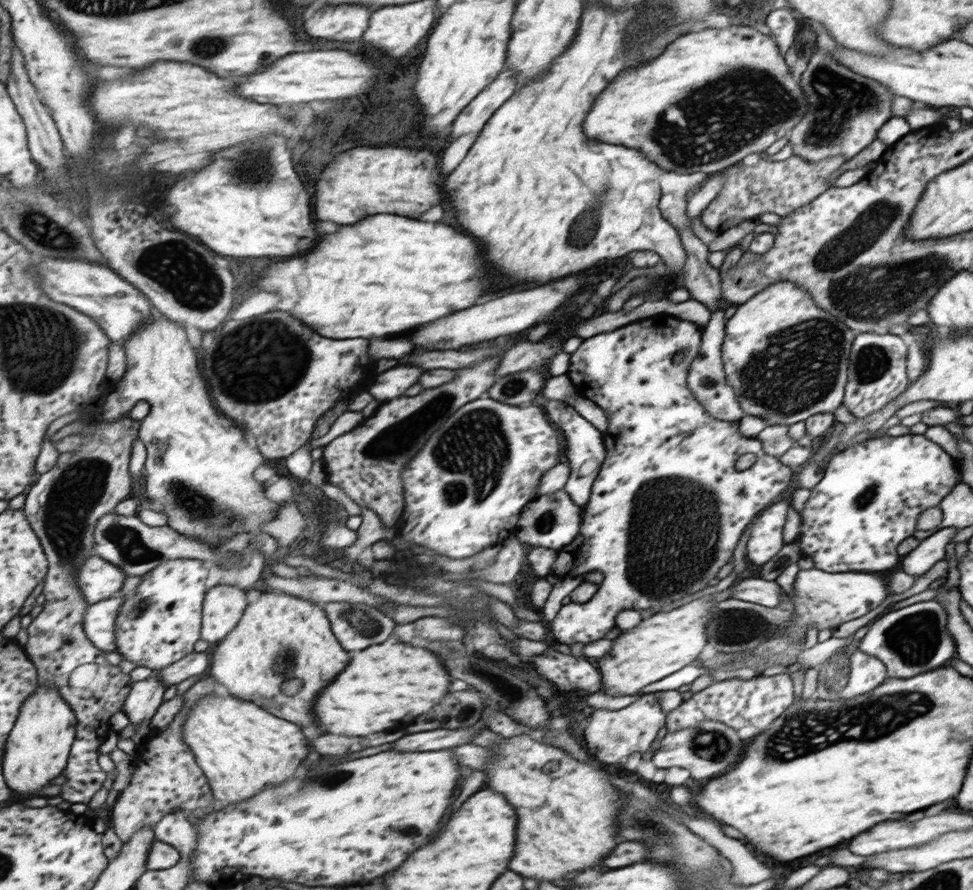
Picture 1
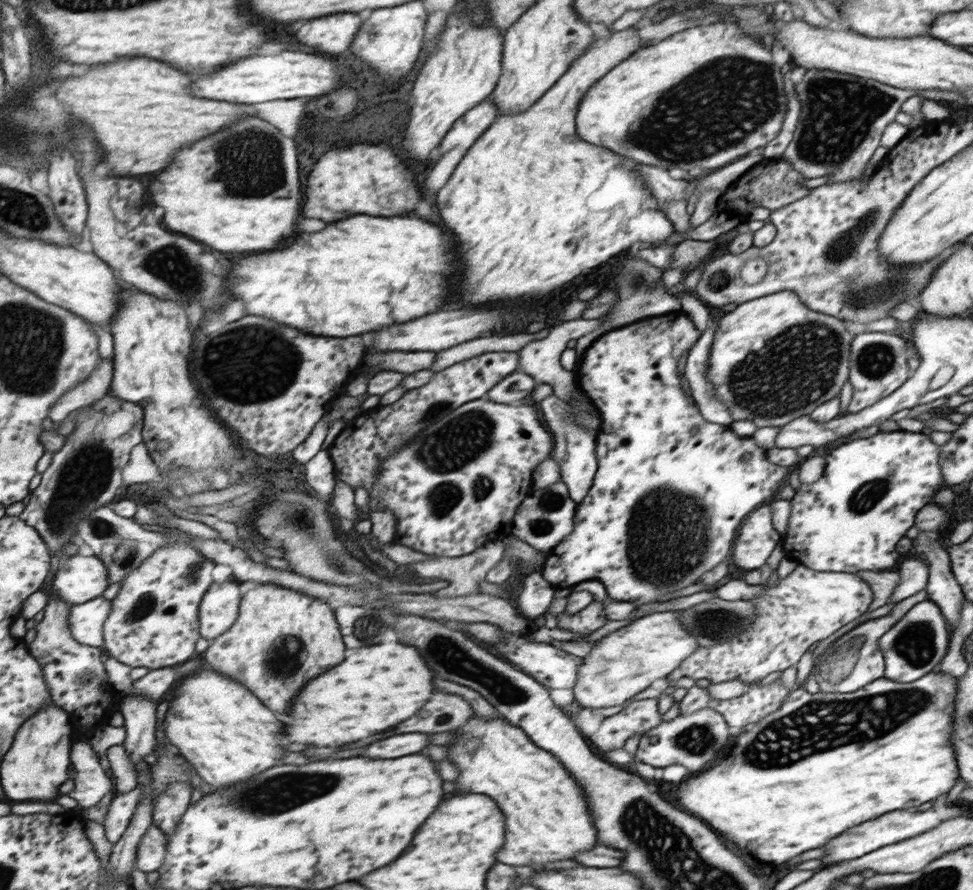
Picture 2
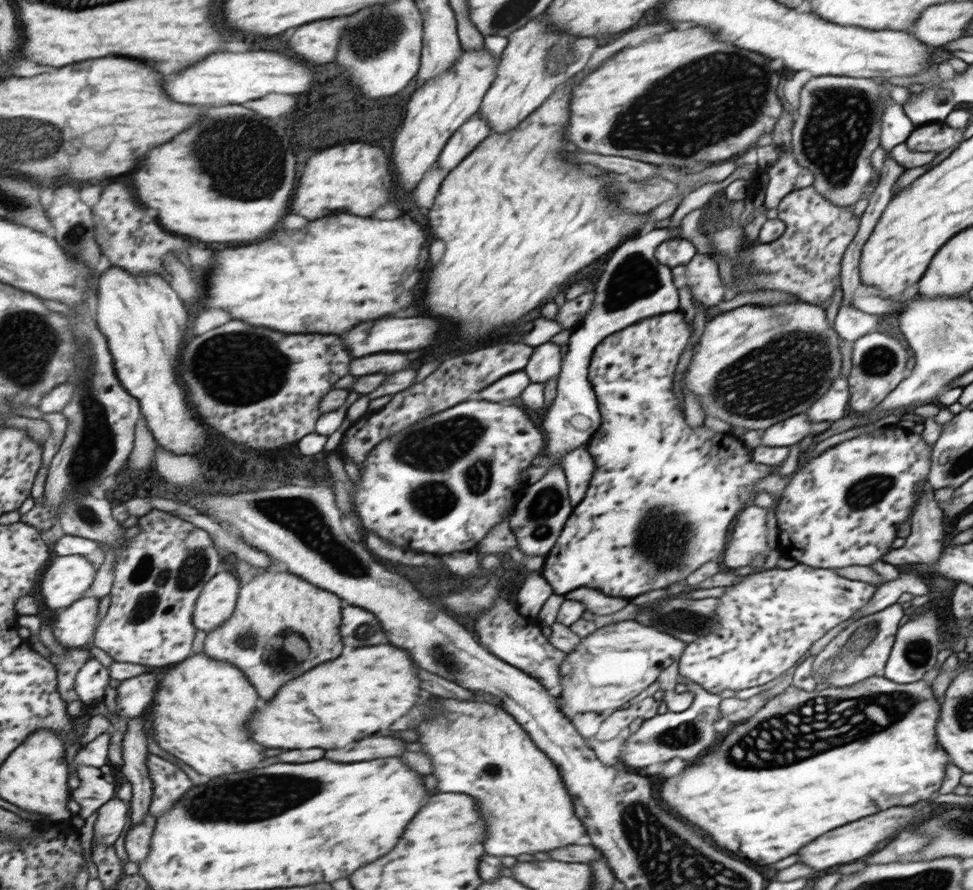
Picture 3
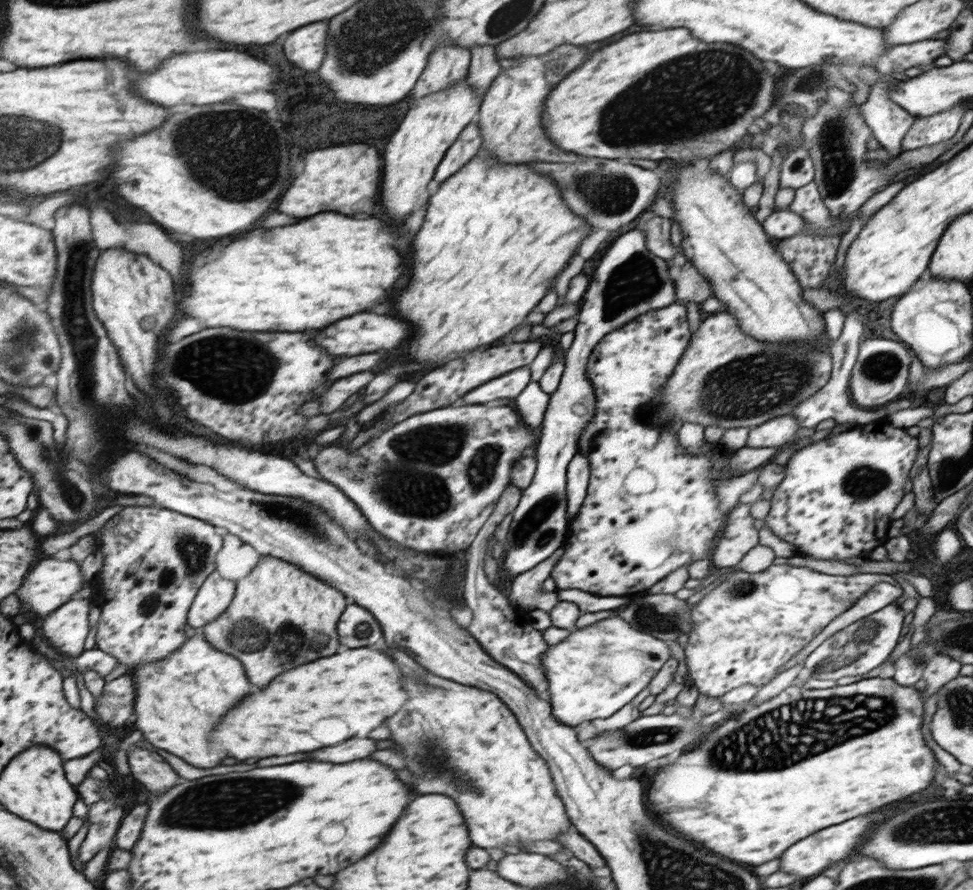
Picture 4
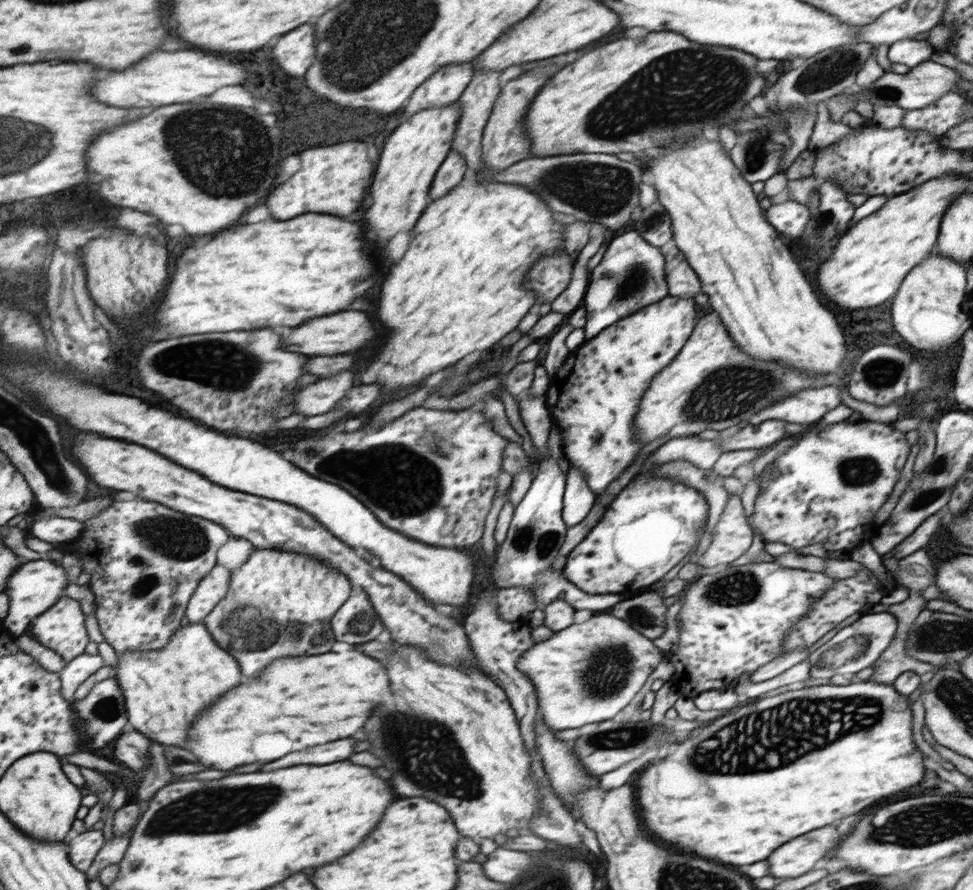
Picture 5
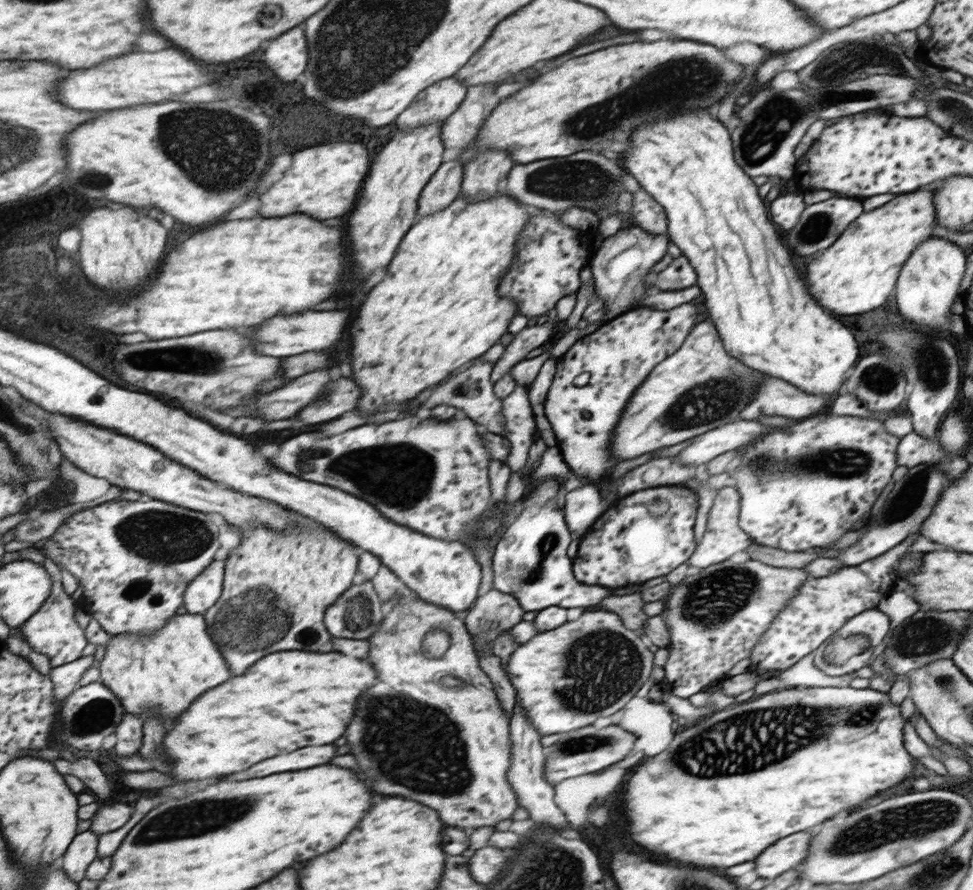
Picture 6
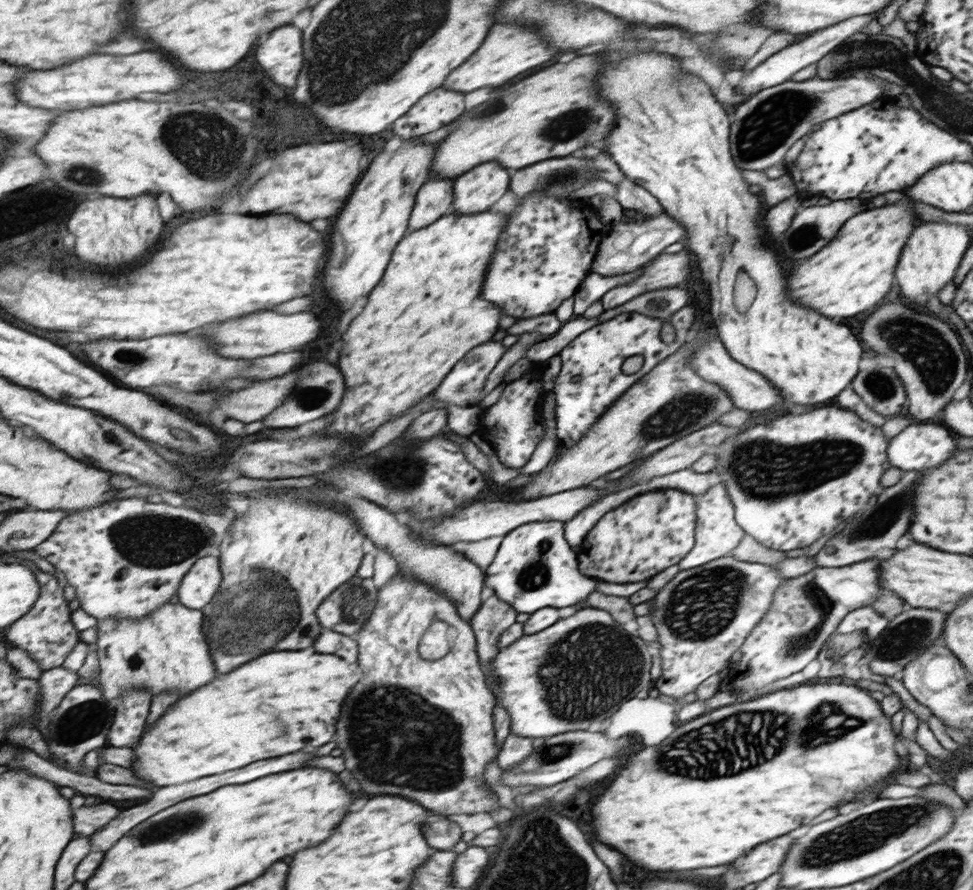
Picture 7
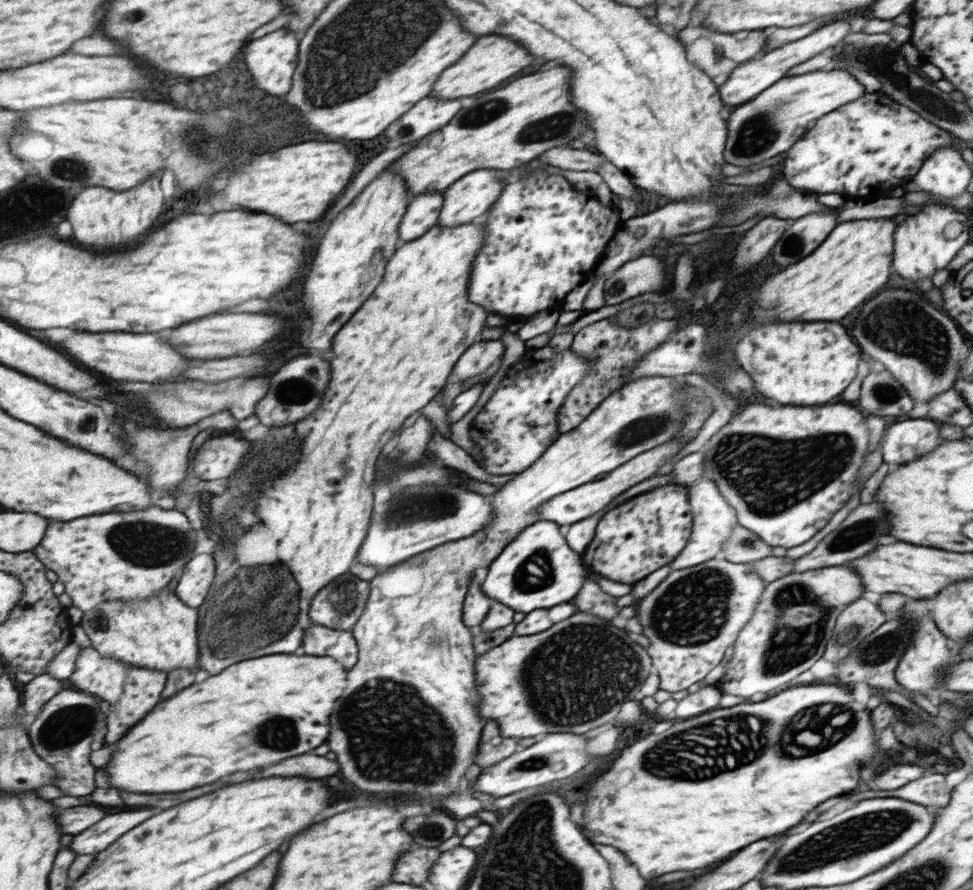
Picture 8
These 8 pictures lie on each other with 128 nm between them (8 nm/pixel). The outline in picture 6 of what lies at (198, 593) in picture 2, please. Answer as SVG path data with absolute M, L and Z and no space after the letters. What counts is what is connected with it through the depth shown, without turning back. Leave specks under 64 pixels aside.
M151 499L147 502L113 500L113 502L109 501L107 504L97 506L97 508L91 508L91 510L75 514L67 524L59 528L59 531L42 548L45 556L50 558L56 565L60 565L74 575L83 587L82 598L90 604L91 617L97 620L101 624L101 627L107 633L111 634L111 636L125 636L125 633L135 633L135 635L143 633L143 635L149 635L157 633L159 629L165 628L165 625L169 624L169 621L177 616L179 608L185 606L184 595L189 588L189 583L201 576L201 573L205 572L205 569L209 568L213 564L213 561L215 561L213 558L215 558L215 552L221 548L221 542L219 542L219 526L213 520L209 520L207 514L204 514L204 512L186 509L157 499Z

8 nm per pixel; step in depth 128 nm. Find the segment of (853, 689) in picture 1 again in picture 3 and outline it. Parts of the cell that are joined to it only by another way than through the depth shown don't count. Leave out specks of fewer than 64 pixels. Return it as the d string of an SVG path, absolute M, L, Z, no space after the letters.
M899 603L879 612L855 619L829 641L811 662L811 673L818 682L831 684L831 687L845 687L859 682L874 674L883 674L885 661L889 656L895 632L901 622L906 619L904 606Z

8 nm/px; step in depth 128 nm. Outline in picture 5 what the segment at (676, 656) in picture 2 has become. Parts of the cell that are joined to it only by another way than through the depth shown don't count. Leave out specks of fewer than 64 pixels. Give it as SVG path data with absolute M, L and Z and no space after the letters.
M597 614L591 620L553 632L545 642L533 644L517 659L517 670L533 684L545 726L557 731L613 718L643 686L659 658L661 650L625 622L609 614Z

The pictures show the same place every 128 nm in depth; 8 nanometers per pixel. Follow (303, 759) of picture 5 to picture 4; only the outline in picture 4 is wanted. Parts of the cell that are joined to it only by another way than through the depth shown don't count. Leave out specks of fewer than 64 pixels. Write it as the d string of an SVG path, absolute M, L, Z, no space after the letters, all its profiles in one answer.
M349 738L347 742L339 746L329 746L329 748L319 748L309 754L309 760L317 762L349 762L349 760L359 760L365 758L375 750L375 740L369 738Z

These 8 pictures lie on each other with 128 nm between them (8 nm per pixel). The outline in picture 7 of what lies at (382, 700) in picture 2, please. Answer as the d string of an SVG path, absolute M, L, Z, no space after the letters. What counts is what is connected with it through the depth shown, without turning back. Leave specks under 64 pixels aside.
M305 650L265 654L225 676L217 676L209 686L197 690L197 694L189 694L173 704L157 724L145 730L145 738L141 738L135 748L135 764L131 770L139 780L149 784L177 786L211 774L245 768L265 758L293 754L307 746L325 746L337 732L341 704L357 680L359 674L355 666L335 654L309 654Z

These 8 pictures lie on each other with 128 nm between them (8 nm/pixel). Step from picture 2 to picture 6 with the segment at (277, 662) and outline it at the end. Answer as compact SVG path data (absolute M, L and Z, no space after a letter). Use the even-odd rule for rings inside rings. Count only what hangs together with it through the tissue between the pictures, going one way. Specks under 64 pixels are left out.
M306 518L305 524L287 531L275 531L271 526L255 527L251 536L229 553L225 594L204 615L210 634L217 638L217 644L221 642L225 660L235 676L243 674L261 656L281 650L317 652L319 646L331 640L323 620L329 608L353 585L358 556L352 550L355 545L335 531ZM289 614L293 614L293 628L285 638ZM243 640L251 640L251 646L243 648Z

